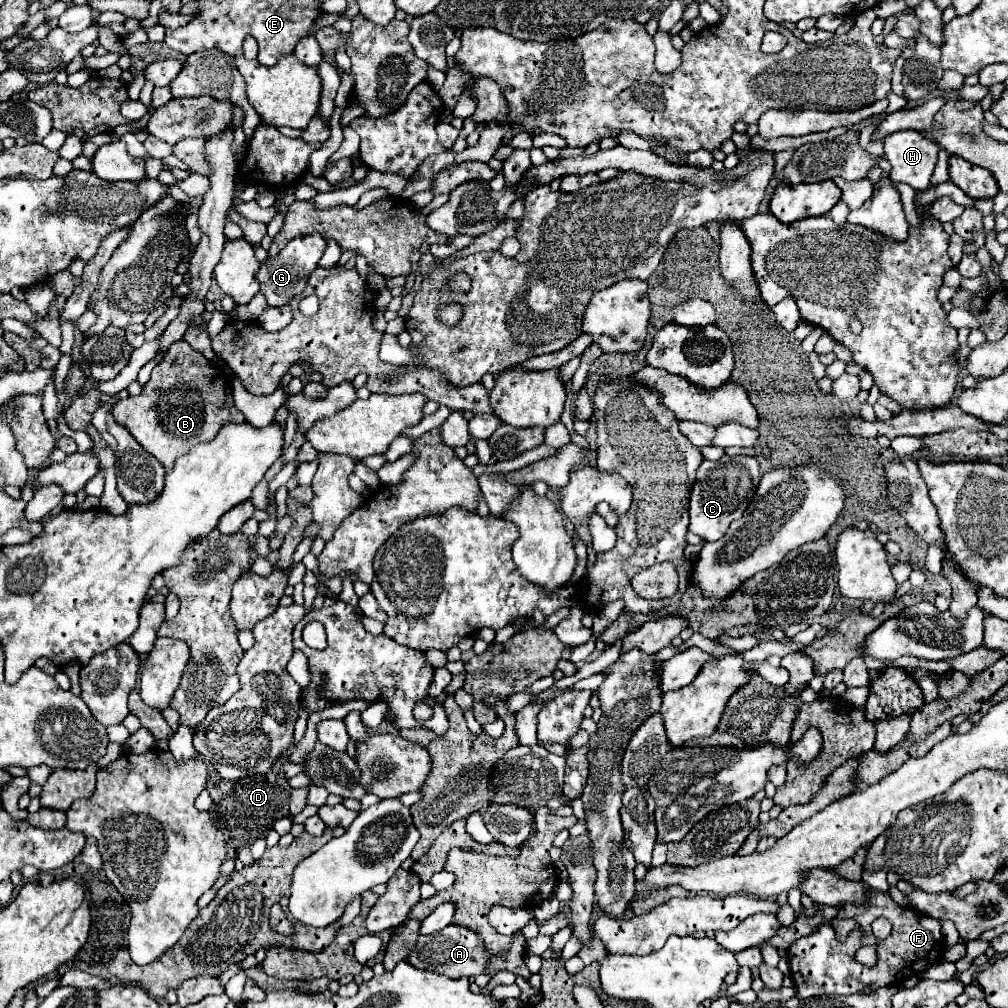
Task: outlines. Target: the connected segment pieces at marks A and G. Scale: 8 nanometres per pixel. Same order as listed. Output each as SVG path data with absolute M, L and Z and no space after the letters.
M448 925L438 933L432 935L420 935L416 941L416 947L410 951L406 961L414 965L416 969L424 971L434 971L440 975L446 975L450 979L460 979L460 977L478 977L478 975L490 975L494 977L500 969L512 971L514 975L520 975L525 979L531 976L531 972L524 963L526 959L526 939L522 931L516 931L512 947L508 951L502 951L498 955L492 955L486 947L484 941L470 929L460 927L460 925Z
M312 233L312 235L296 237L296 239L288 241L286 247L276 257L268 257L262 263L256 279L260 283L260 291L266 295L270 307L282 307L294 295L304 291L304 287L308 283L308 273L312 273L318 267L318 261L324 255L324 249L326 249L326 239L318 233Z

